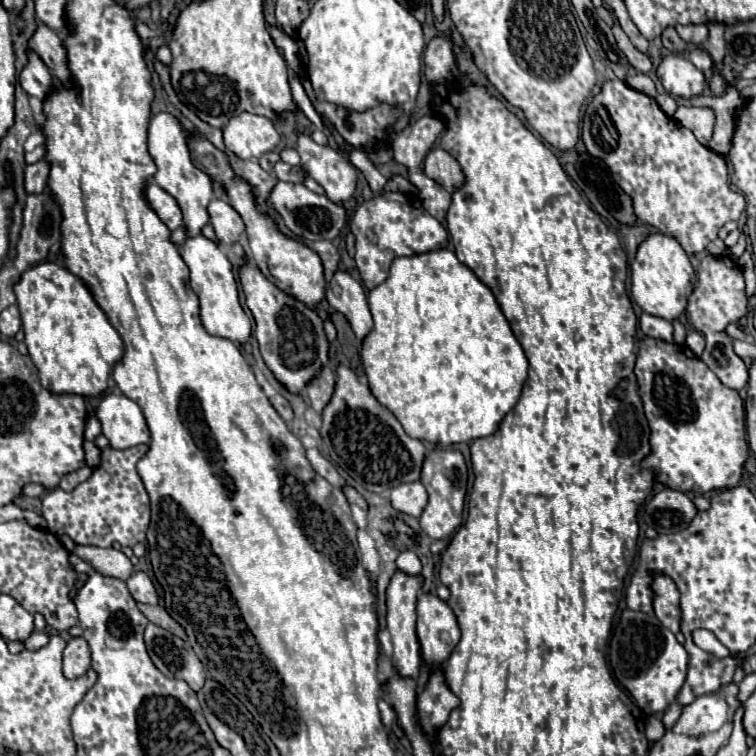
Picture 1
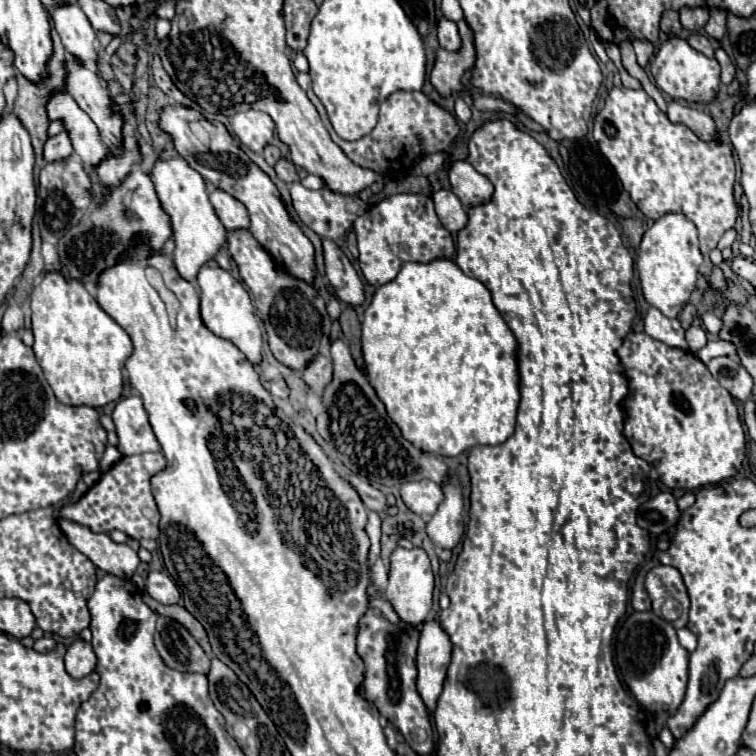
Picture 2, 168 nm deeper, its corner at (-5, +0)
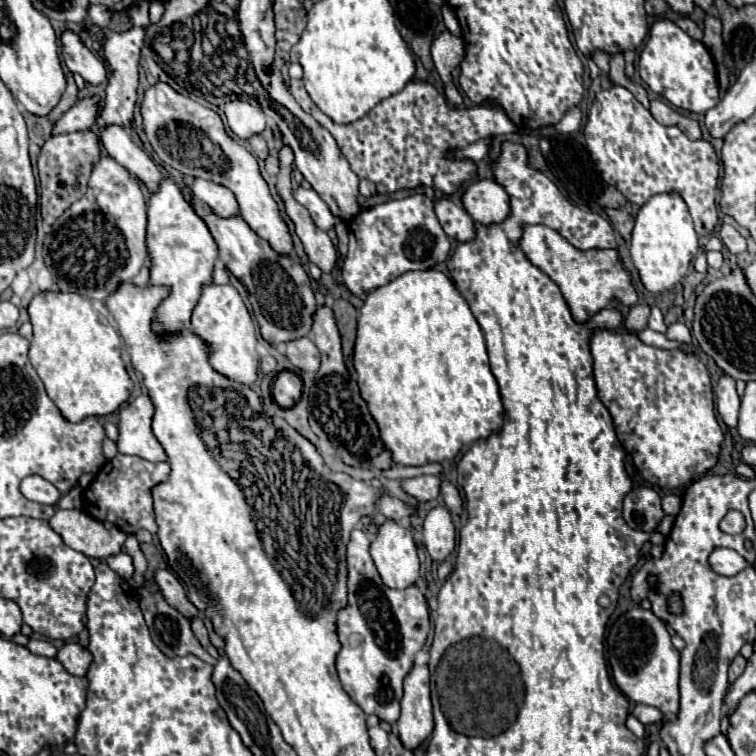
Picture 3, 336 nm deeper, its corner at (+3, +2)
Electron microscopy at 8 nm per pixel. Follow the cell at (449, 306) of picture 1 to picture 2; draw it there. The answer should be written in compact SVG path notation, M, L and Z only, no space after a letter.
M454 261L404 263L394 281L378 287L364 311L362 353L368 381L386 405L388 417L418 451L456 457L476 445L500 445L514 433L520 401L516 339L496 311L490 291L464 275Z

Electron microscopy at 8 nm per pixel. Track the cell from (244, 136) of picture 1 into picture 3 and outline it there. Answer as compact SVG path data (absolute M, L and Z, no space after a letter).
M244 101L226 103L224 115L232 133L244 141L248 141L254 135L260 135L268 121L268 117L260 107L252 107L250 103L244 103Z

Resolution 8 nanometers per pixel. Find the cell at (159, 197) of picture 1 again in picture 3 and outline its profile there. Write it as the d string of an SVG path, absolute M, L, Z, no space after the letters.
M100 155L86 195L76 201L44 239L44 263L60 291L104 301L118 283L130 281L148 261L146 201L140 183L116 159Z

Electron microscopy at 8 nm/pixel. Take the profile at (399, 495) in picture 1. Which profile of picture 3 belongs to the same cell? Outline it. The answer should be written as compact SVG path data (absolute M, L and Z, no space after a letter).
M422 475L422 477L412 477L412 479L406 479L402 489L414 497L416 501L420 503L426 503L426 501L434 501L440 493L440 479L436 475Z

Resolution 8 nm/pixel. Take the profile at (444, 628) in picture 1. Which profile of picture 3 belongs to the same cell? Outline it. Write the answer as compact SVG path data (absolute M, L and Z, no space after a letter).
M414 665L404 679L402 715L398 731L404 747L416 749L434 729L432 699L430 699L430 671L428 665Z

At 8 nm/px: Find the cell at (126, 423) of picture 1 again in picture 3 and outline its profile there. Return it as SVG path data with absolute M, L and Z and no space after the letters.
M138 395L118 411L118 451L124 455L138 455L148 461L166 461L162 445L156 441L150 421L154 407L148 395Z

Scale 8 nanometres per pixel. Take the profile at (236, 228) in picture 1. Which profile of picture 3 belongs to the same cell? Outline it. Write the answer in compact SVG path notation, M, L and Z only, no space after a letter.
M196 179L192 185L192 193L200 203L208 205L218 217L228 219L228 217L236 217L240 213L234 193L222 185L216 185L206 179Z

